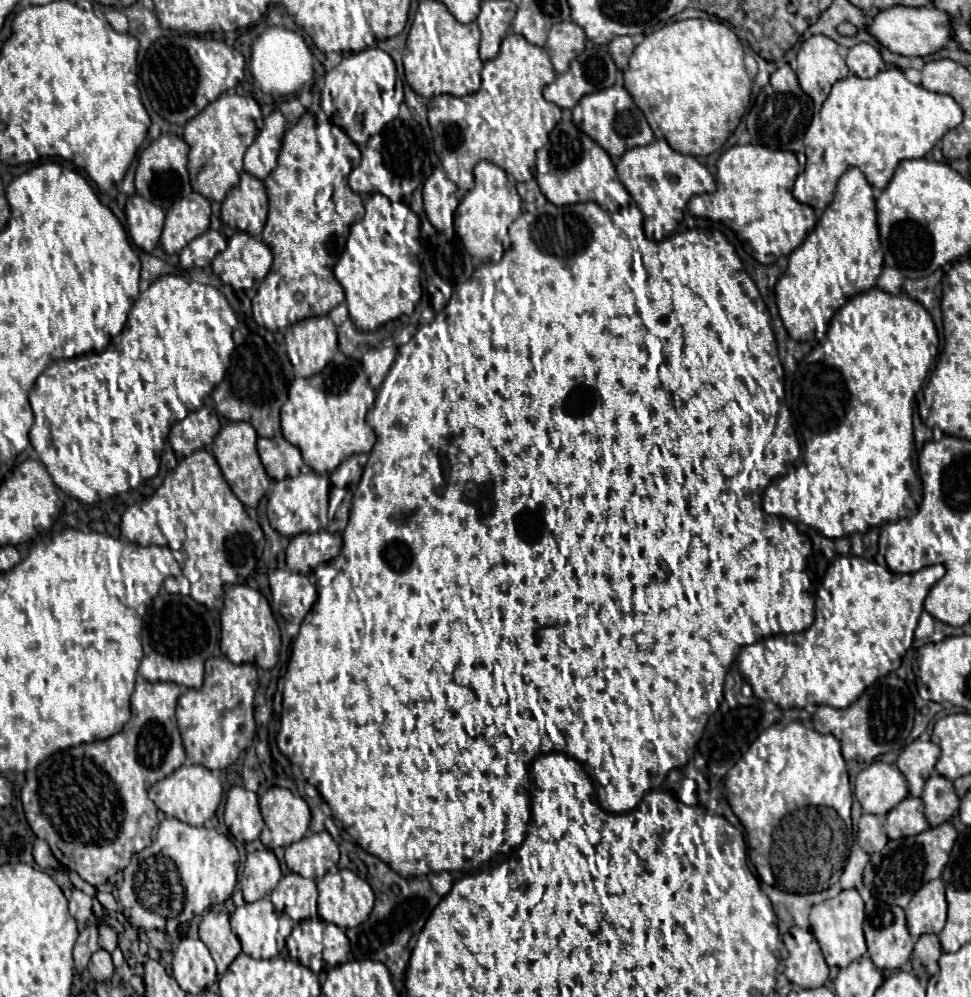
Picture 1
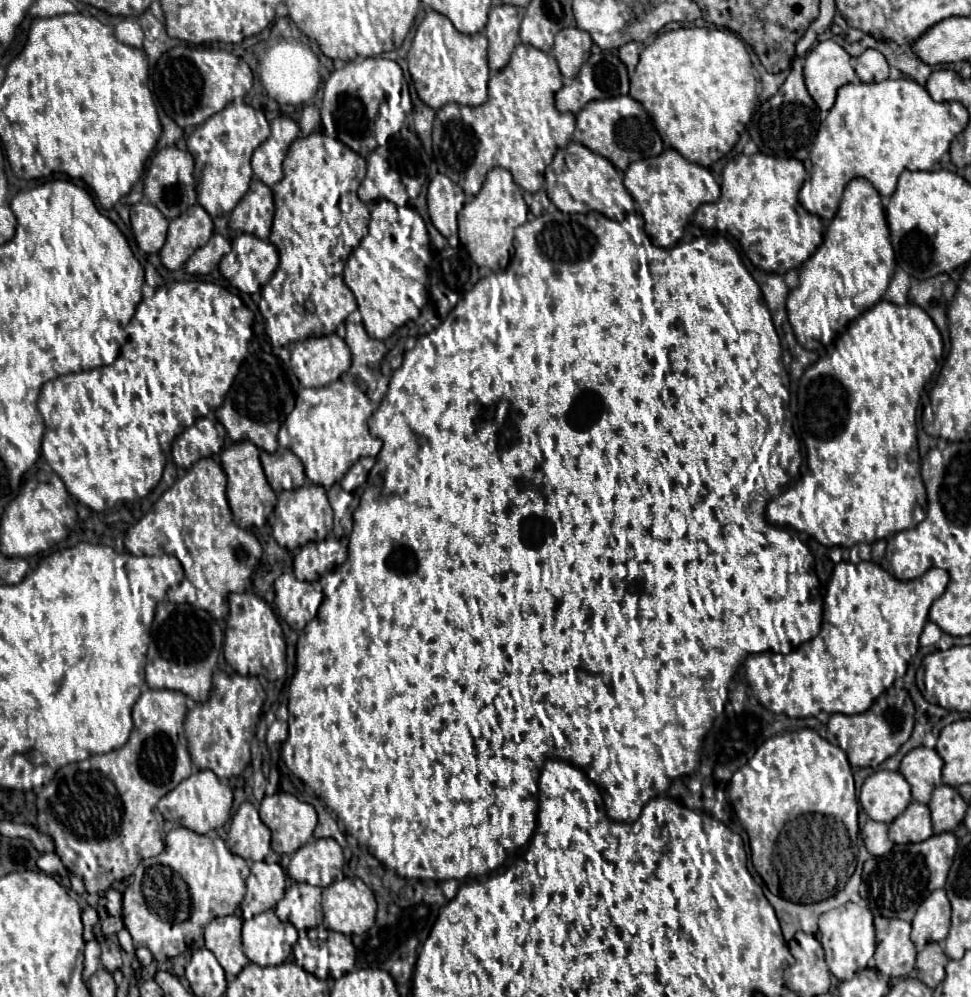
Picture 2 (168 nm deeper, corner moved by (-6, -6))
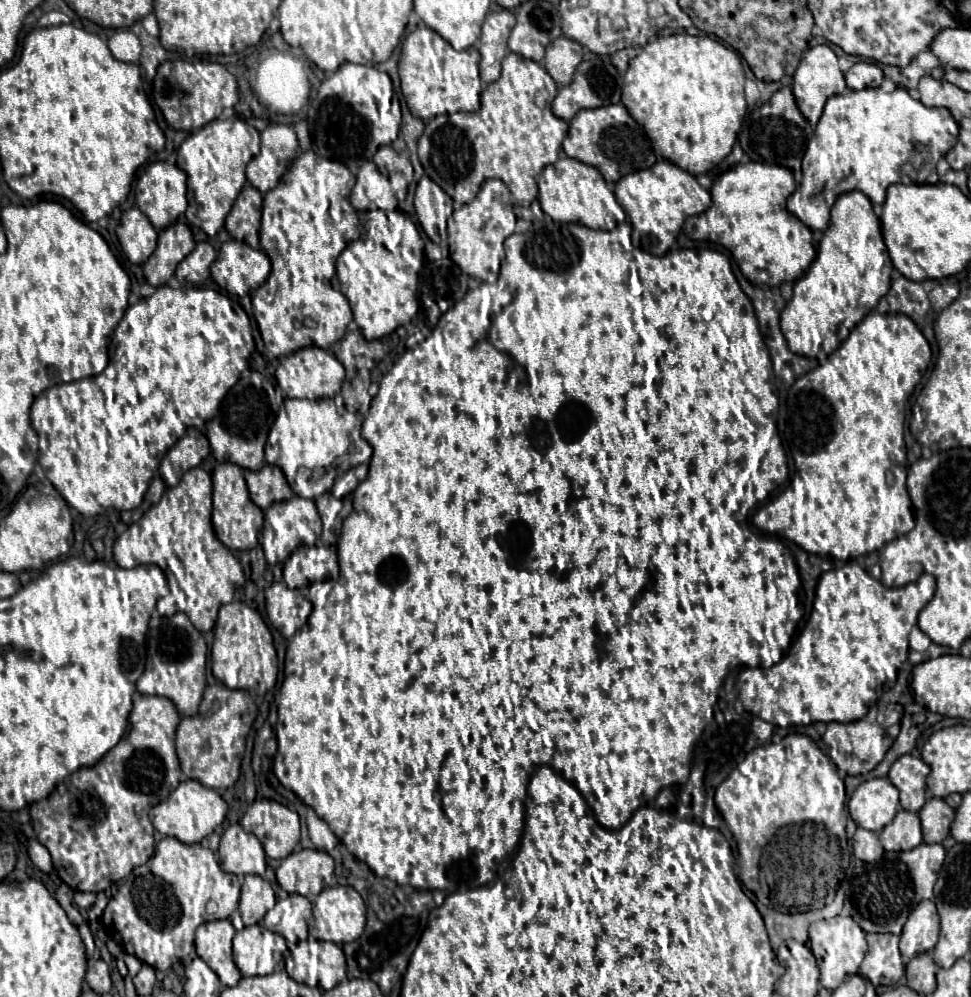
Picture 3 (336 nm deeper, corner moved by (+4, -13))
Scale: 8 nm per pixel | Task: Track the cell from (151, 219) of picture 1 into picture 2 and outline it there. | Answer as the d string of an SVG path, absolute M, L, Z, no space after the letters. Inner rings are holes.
M139 201L131 207L131 229L141 251L159 253L167 235L167 219L155 205Z

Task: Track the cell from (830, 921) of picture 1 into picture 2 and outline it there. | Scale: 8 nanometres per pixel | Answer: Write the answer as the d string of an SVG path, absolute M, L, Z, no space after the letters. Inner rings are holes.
M845 903L843 907L823 913L819 917L819 941L825 949L825 961L829 965L829 971L841 981L851 979L857 971L867 967L869 959L875 953L875 927L871 911L855 903Z

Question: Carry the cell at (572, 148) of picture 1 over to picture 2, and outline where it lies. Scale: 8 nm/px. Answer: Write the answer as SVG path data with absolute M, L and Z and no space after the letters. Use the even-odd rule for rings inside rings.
M571 141L565 149L559 149L545 171L547 197L563 213L589 213L597 211L609 219L623 221L633 209L635 201L623 185L623 173L605 157L589 151L581 143Z

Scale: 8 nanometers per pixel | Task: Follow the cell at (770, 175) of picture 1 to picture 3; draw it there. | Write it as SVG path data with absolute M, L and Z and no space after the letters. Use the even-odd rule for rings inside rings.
M761 162L737 164L713 182L711 208L705 210L703 214L689 216L685 220L683 230L693 240L711 238L713 242L721 242L729 250L735 262L739 264L741 272L755 284L779 286L781 282L793 282L799 276L803 276L803 272L809 268L809 264L815 258L815 248L807 246L807 240L803 234L803 228L805 228L803 222L785 210L785 202L793 194L793 190L795 190L795 178L789 168L761 164Z

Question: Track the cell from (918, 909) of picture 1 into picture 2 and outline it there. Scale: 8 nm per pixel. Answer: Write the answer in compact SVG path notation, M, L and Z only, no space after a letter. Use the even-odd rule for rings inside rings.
M943 889L933 891L917 909L913 919L911 941L921 951L931 941L943 941L949 933L951 903Z

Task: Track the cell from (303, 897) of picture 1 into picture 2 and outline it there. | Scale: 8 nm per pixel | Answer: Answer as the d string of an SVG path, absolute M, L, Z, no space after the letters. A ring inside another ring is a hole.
M295 883L277 903L275 913L279 915L279 919L293 923L297 931L307 931L317 927L319 905L321 905L321 887Z

